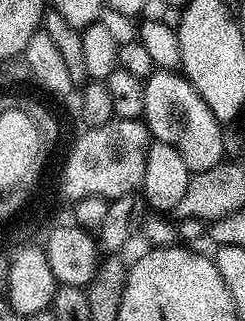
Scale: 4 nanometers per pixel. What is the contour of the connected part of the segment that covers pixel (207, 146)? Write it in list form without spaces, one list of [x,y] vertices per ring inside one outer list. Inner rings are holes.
[[[157,69],[144,80],[146,105],[142,116],[147,123],[151,138],[157,143],[178,149],[182,161],[186,161],[189,173],[214,169],[214,165],[225,162],[222,137],[224,127],[210,113],[210,105],[202,101],[198,89],[176,69]]]

